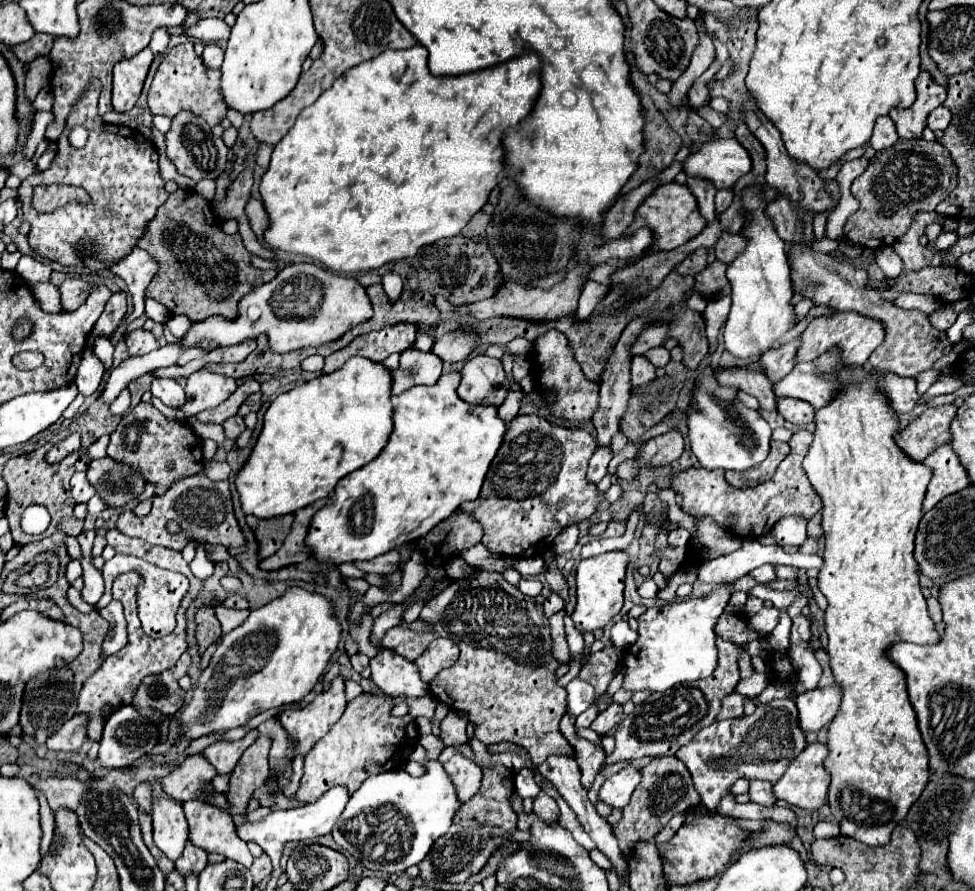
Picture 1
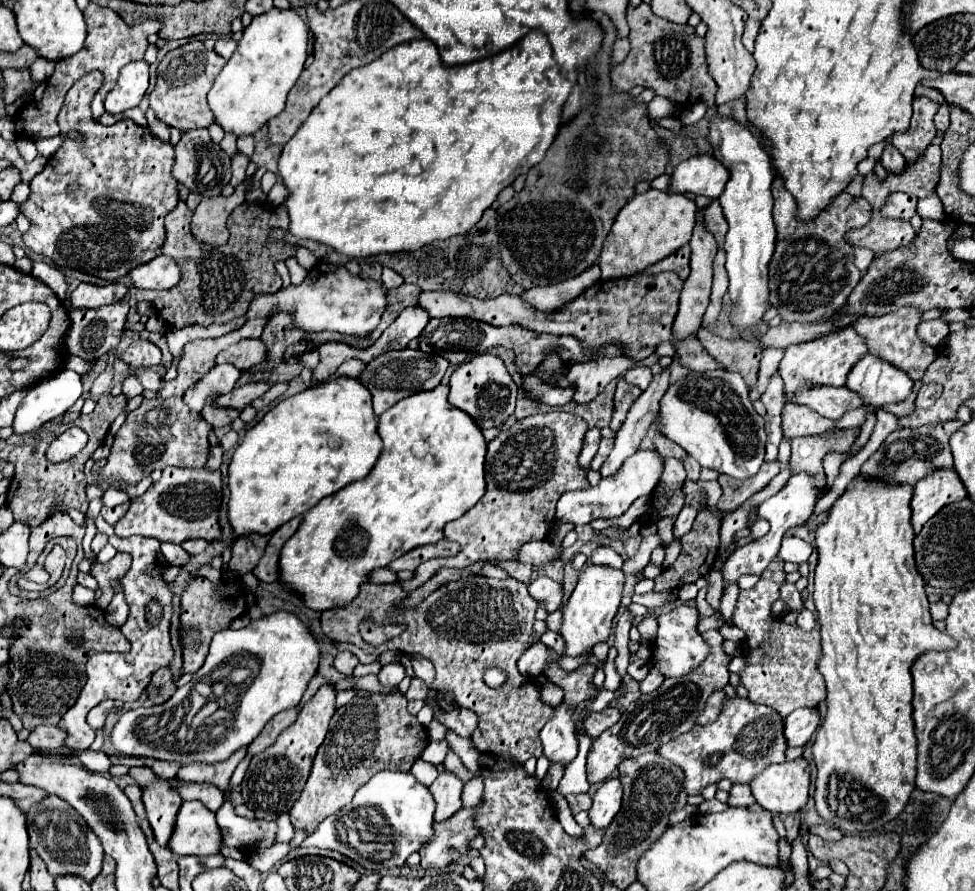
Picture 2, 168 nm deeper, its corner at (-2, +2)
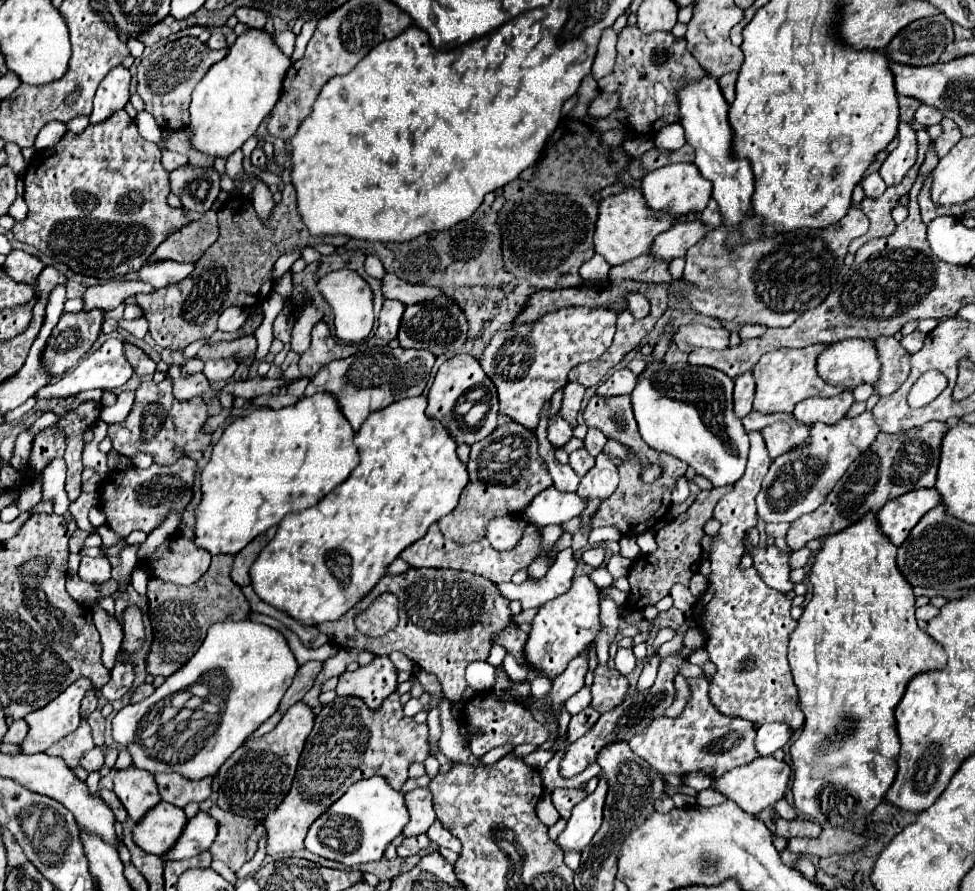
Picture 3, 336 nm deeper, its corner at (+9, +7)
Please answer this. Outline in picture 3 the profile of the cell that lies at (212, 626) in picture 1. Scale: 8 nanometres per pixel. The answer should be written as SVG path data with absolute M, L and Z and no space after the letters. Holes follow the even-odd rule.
M214 556L210 570L192 586L176 586L162 580L148 582L148 612L154 640L146 656L146 672L152 676L170 676L180 670L204 642L206 630L220 620L248 620L252 614L240 586L232 582L230 566L234 556Z

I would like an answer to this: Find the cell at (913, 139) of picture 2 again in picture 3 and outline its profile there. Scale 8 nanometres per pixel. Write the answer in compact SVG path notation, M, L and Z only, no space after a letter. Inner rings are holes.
M902 122L898 128L900 144L896 150L888 154L884 164L880 166L880 178L884 178L886 186L894 186L896 182L902 182L908 170L916 162L916 132L910 128L910 122Z

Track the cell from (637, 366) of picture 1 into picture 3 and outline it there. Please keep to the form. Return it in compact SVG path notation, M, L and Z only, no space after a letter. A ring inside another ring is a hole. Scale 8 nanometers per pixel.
M618 368L614 370L596 390L596 396L622 396L622 394L630 394L636 386L636 376L626 370L626 368Z

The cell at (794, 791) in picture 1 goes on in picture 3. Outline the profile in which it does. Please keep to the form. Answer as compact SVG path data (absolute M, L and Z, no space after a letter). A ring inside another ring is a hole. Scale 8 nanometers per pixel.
M766 756L766 758L756 758L754 762L750 762L746 766L728 770L724 776L720 776L712 782L712 788L720 790L720 794L724 794L732 802L736 802L744 812L758 814L766 806L774 806L776 800L784 798L788 778L790 778L790 766L784 760L774 760L772 756Z

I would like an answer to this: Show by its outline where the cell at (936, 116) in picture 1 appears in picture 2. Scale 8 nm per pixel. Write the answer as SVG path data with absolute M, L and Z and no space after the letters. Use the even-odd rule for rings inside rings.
M941 105L939 111L935 113L935 127L939 131L947 131L947 127L949 127L949 111L947 111L947 105Z

